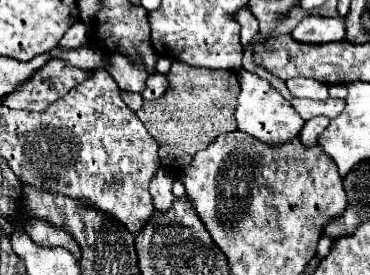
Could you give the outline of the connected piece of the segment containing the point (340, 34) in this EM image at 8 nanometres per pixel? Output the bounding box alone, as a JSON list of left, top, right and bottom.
[291,17,345,43]

